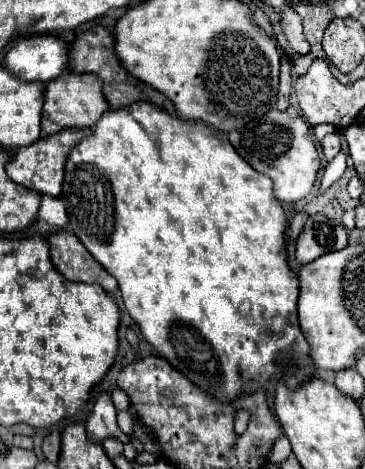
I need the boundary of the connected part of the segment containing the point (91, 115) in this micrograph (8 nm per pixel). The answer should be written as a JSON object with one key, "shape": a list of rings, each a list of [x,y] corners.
{"shape":[[[66,71],[54,81],[46,83],[46,101],[44,101],[42,117],[62,125],[64,129],[94,127],[108,109],[110,109],[108,101],[104,99],[104,93],[102,93],[102,81],[96,79],[96,75],[92,73],[82,75],[82,73]]]}

